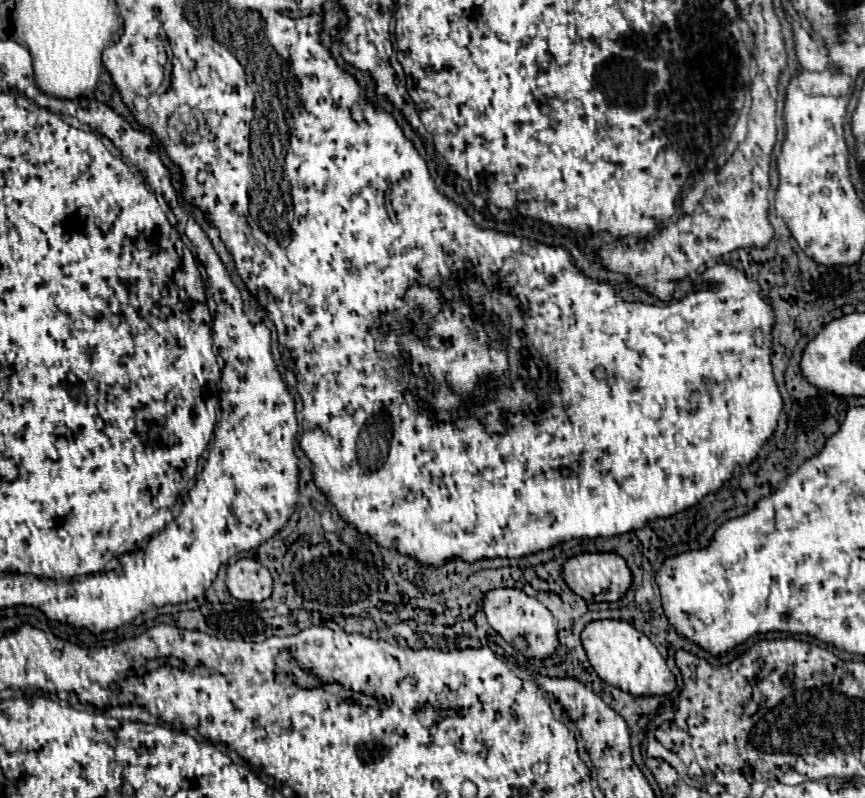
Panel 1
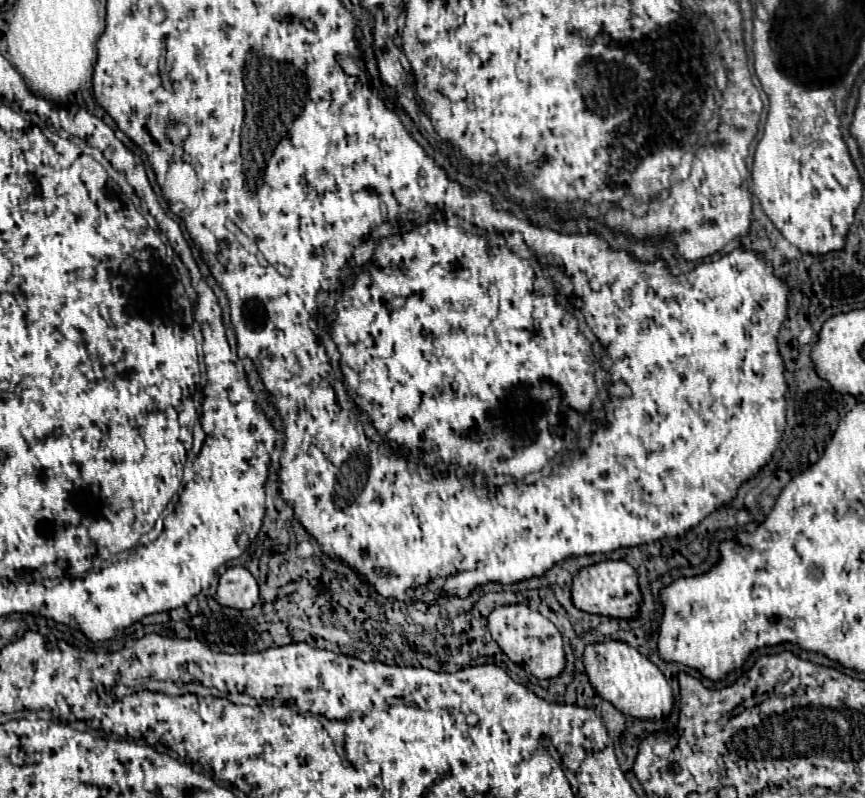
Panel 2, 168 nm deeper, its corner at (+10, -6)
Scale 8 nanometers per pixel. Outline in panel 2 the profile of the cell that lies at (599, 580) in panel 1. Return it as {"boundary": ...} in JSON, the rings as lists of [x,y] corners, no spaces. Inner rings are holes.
{"boundary":[[[604,560],[592,566],[580,568],[572,582],[572,602],[578,610],[600,616],[614,618],[632,618],[638,612],[638,602],[642,600],[638,590],[638,576],[634,568],[624,560]]]}

